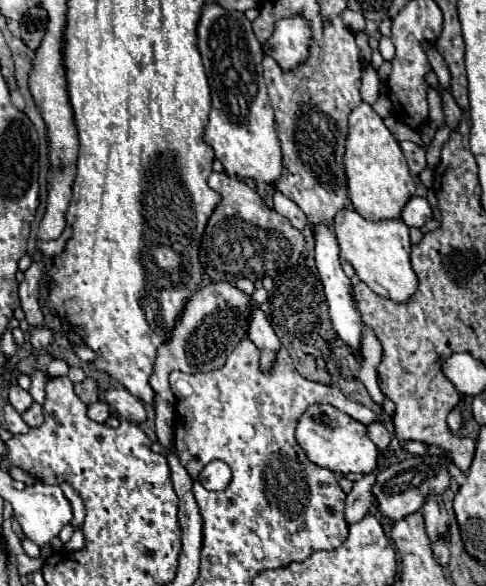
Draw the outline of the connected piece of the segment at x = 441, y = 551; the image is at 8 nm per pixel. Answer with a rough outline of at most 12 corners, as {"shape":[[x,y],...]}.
{"shape":[[433,543],[433,555],[445,569],[449,563],[449,543]]}

